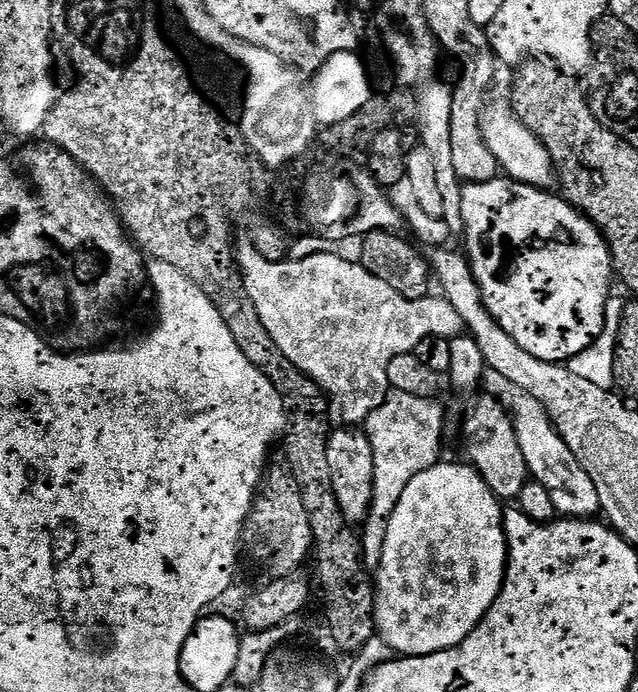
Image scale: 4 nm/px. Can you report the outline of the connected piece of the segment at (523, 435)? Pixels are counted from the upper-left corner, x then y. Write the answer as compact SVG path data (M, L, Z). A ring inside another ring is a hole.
M489 367L484 369L482 388L485 393L488 391L493 396L489 396L493 401L499 402L510 413L529 471L538 483L546 486L550 498L554 498L557 513L564 518L595 517L597 515L595 512L601 511L598 486L594 486L594 478L586 474L574 450L570 450L570 446L566 446L566 442L560 437L542 402L538 402L538 398L534 398L531 394L526 394L522 386L514 386L514 382L510 382L510 378L505 378L503 374L498 374L498 370Z

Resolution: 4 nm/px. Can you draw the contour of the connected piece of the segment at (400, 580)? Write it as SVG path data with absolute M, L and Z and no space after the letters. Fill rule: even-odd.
M437 462L433 468L422 470L422 474L409 482L406 490L396 500L396 508L391 512L388 533L384 536L384 545L380 548L380 569L375 569L374 583L376 585L376 632L392 648L393 653L405 656L429 656L447 648L453 648L468 637L476 627L483 622L484 616L498 598L500 588L504 584L504 571L508 568L508 539L504 537L504 508L501 501L486 486L475 468L464 464L444 464Z

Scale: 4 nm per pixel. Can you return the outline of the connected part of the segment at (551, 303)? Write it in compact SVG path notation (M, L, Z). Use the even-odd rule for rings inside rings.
M497 178L481 184L464 184L461 194L462 221L465 222L462 240L468 243L468 249L466 249L468 264L472 268L472 276L476 280L476 285L480 287L486 311L495 318L498 326L502 326L502 330L506 330L506 334L510 334L510 338L514 338L514 342L518 342L518 346L522 346L522 350L526 350L526 354L530 354L542 362L564 364L574 359L578 354L582 354L582 350L589 348L598 338L598 334L602 334L604 329L604 307L610 293L613 291L614 261L608 241L600 233L599 227L589 220L583 212L572 207L563 195L555 194L556 196L551 196L553 194L551 191L536 188L533 184L524 184L520 180Z

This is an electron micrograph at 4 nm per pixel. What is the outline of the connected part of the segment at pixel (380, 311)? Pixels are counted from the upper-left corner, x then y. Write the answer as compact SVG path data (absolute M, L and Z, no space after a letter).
M251 239L237 243L234 248L234 259L244 280L244 289L254 302L254 310L258 310L258 318L262 318L262 326L266 326L266 334L274 338L278 350L302 374L310 377L324 391L331 407L340 415L339 423L344 426L360 426L365 420L386 402L389 391L388 371L394 358L415 353L418 342L431 336L461 335L465 331L462 318L454 306L446 299L411 300L391 286L386 286L382 278L374 278L364 269L363 264L346 262L331 254L314 253L298 261L287 258L267 260L258 254Z

